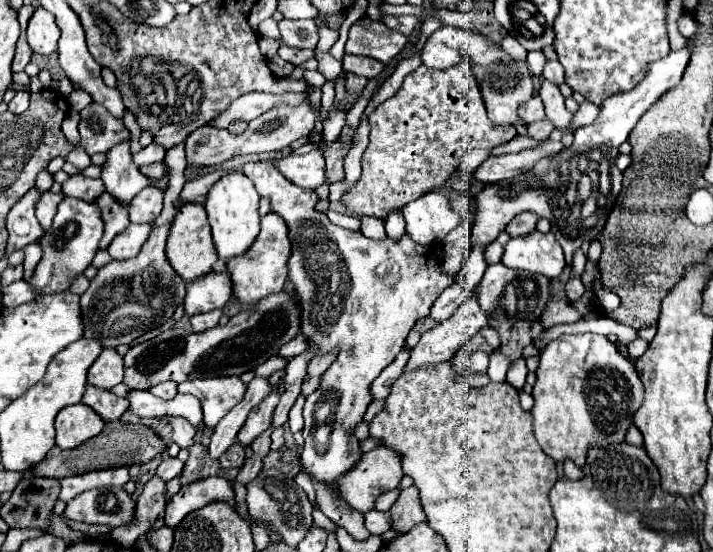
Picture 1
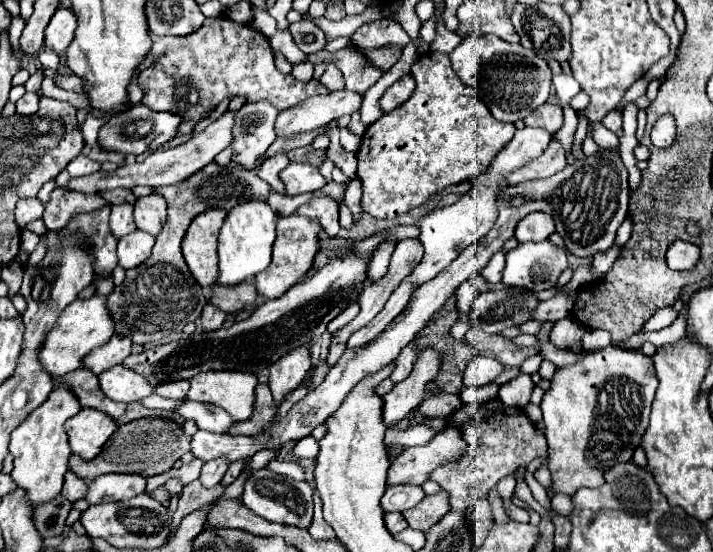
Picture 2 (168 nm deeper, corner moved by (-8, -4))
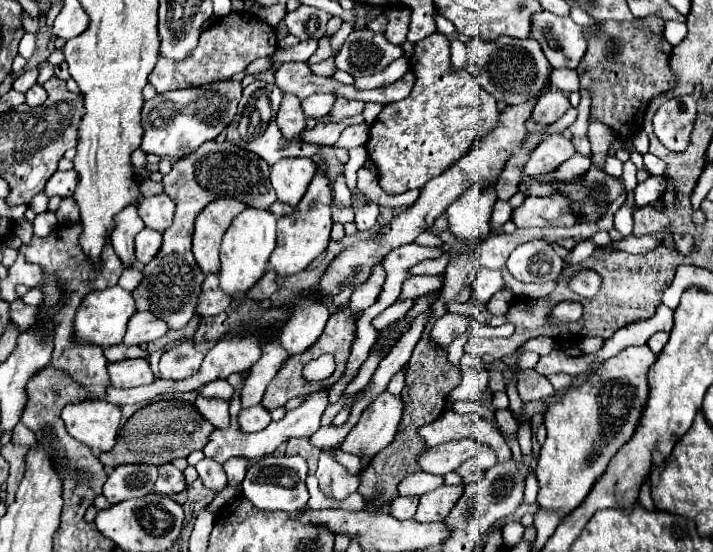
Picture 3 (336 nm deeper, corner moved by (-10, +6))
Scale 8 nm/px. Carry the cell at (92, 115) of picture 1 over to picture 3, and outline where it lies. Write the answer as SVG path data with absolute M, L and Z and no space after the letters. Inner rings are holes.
M224 80L214 82L208 88L202 86L200 90L174 90L158 94L152 100L146 100L140 112L144 128L140 150L156 156L190 154L200 144L214 140L228 126L228 122L232 122L240 94L242 94L240 82Z

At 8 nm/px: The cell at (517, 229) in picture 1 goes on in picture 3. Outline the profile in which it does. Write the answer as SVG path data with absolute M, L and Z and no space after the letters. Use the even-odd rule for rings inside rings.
M560 194L536 198L528 196L522 206L518 206L512 214L512 222L518 228L544 228L544 226L574 226L576 218L568 210L568 202L560 198Z

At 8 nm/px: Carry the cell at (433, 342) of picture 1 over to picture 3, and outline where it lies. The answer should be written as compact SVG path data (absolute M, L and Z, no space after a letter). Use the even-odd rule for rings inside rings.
M384 390L362 412L358 424L350 430L340 448L350 454L372 458L376 452L388 446L388 442L392 442L396 428L402 420L402 412L402 396L394 396L388 390Z

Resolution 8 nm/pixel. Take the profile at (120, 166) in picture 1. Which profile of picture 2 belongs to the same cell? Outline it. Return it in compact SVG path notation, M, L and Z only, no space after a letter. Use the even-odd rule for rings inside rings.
M122 204L122 206L112 206L112 214L110 214L110 232L116 238L122 238L130 232L136 230L136 224L132 220L132 206L130 204Z

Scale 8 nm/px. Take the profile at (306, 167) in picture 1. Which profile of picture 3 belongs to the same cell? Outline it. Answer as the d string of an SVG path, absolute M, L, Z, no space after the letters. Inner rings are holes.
M284 158L272 166L270 180L280 202L296 206L316 176L312 158Z

